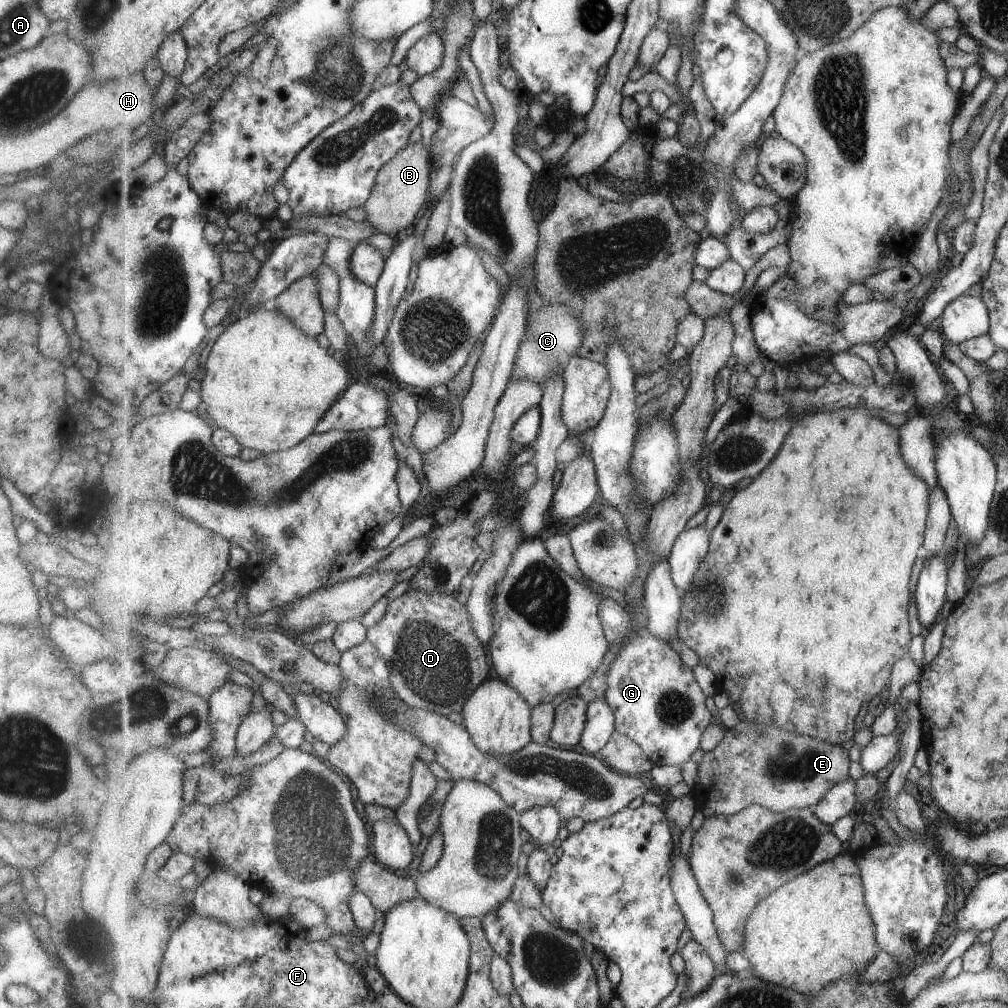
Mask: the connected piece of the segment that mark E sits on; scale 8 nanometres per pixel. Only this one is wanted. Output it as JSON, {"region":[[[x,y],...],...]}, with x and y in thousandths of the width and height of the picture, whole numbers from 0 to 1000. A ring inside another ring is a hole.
{"region":[[[734,715],[722,723],[719,732],[709,744],[698,747],[693,756],[693,774],[686,788],[689,790],[692,803],[699,812],[707,809],[728,809],[745,799],[763,801],[776,807],[783,803],[806,802],[812,799],[827,780],[843,773],[842,762],[842,746],[832,739],[770,720],[755,725],[750,719]]]}

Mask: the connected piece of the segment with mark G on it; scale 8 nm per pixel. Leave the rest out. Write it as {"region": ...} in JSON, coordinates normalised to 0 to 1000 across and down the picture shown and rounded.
{"region":[[[642,622],[624,633],[612,657],[608,657],[600,692],[610,707],[611,725],[632,736],[650,759],[679,759],[694,742],[697,727],[707,714],[699,696],[699,688],[689,675],[688,662],[682,661],[676,650],[664,641],[664,637]]]}

